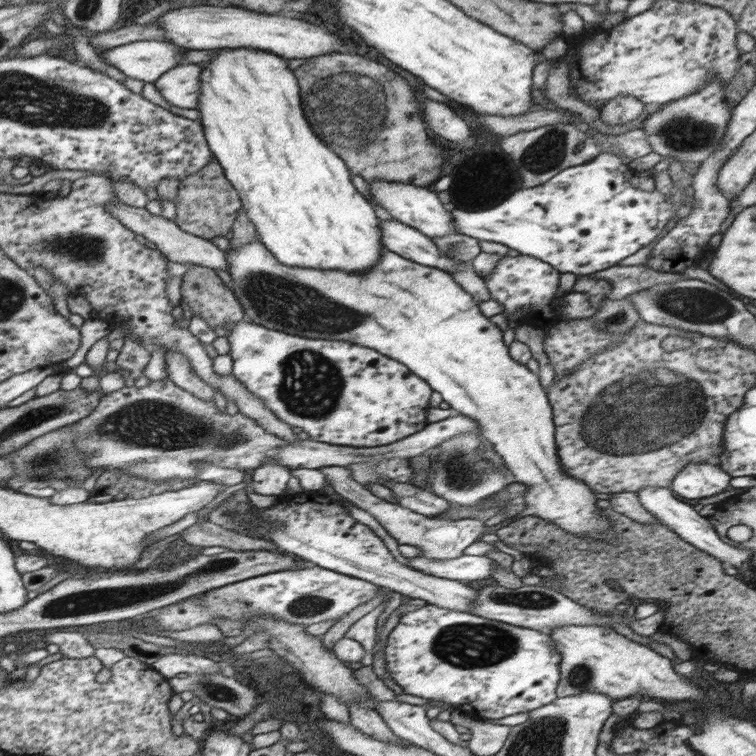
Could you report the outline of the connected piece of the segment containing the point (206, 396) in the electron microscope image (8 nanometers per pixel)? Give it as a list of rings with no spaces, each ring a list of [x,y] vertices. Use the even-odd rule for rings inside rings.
[[[182,351],[168,352],[165,356],[167,379],[185,391],[192,392],[201,400],[213,400],[215,390],[198,374],[195,374],[190,359]]]

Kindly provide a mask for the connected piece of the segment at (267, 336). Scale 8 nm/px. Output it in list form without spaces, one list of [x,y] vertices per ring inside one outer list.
[[[242,320],[236,324],[226,327],[229,330],[228,341],[230,343],[230,356],[233,361],[232,375],[245,386],[248,393],[257,397],[276,417],[290,427],[300,427],[308,434],[311,440],[324,442],[326,444],[348,446],[354,449],[374,449],[382,446],[392,445],[394,442],[409,438],[425,429],[427,426],[427,410],[429,409],[429,400],[431,396],[431,386],[424,380],[421,380],[416,374],[413,374],[408,367],[392,358],[384,356],[377,350],[360,346],[356,343],[344,340],[328,340],[319,338],[306,338],[293,334],[286,334],[279,330],[272,330],[265,326],[260,326]]]

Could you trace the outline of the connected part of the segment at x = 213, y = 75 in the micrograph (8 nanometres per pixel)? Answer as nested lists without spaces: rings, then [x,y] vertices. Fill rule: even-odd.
[[[230,48],[215,49],[209,62],[202,63],[202,74],[200,74],[200,94],[198,94],[198,110],[200,110],[200,123],[206,134],[208,146],[217,162],[222,166],[225,177],[237,190],[242,206],[246,210],[248,220],[254,224],[260,240],[274,254],[280,264],[292,268],[318,268],[318,270],[342,270],[348,274],[364,274],[366,270],[372,270],[378,262],[382,252],[382,231],[380,230],[380,219],[374,213],[374,207],[354,187],[352,176],[343,160],[320,138],[311,124],[308,122],[305,110],[302,108],[302,98],[298,78],[294,76],[294,70],[288,66],[288,60],[266,52],[266,50],[254,50],[254,48]]]

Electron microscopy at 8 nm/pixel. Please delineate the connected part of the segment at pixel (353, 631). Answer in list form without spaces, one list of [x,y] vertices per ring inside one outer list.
[[[378,605],[372,612],[364,615],[360,620],[356,621],[344,637],[357,640],[357,642],[364,648],[364,658],[360,660],[363,666],[370,666],[373,664],[372,649],[375,645],[377,637],[376,624],[378,624],[378,616],[384,612],[384,606]]]

